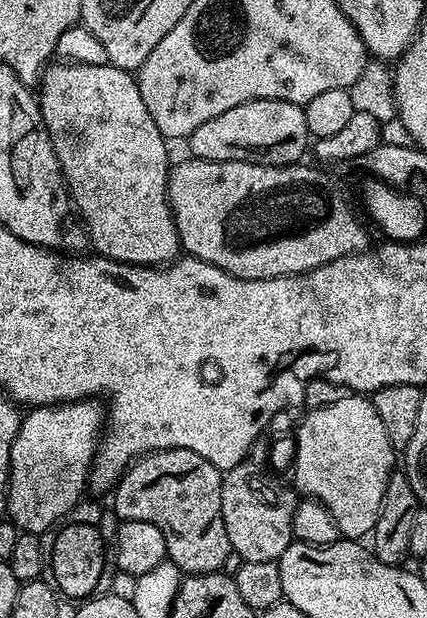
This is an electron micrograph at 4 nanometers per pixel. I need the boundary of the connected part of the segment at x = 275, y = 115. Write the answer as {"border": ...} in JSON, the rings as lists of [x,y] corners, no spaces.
{"border":[[[256,99],[211,121],[203,121],[199,129],[187,140],[192,154],[207,161],[243,161],[244,163],[262,163],[268,167],[288,167],[302,162],[301,159],[311,147],[311,136],[307,129],[307,117],[302,104],[278,99]]]}

